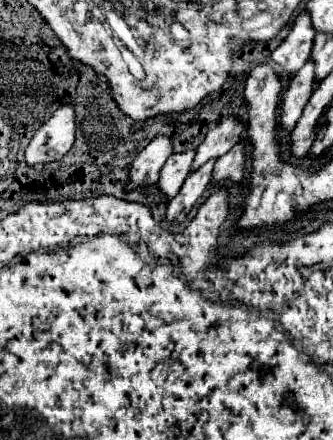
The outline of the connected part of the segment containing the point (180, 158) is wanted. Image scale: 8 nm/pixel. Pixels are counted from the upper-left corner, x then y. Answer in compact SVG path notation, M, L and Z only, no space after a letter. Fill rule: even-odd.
M186 151L186 153L174 153L174 155L170 155L168 161L164 163L164 167L160 171L158 189L160 189L160 193L164 193L166 201L176 197L176 193L180 191L184 179L190 173L192 159L194 159L194 151Z

